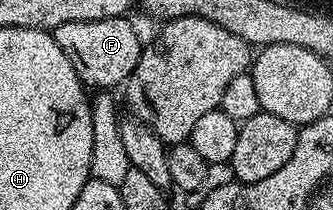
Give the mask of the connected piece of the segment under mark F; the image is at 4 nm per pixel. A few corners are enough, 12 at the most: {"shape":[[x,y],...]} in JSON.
{"shape":[[130,19],[52,30],[82,84],[129,82],[144,48]]}

